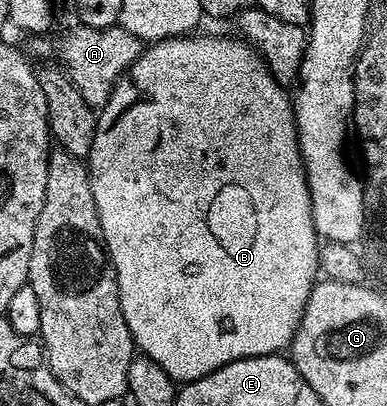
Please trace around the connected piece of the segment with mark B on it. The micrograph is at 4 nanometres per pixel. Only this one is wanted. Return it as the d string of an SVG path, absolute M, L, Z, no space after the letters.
M182 36L179 38L163 38L160 42L146 45L142 49L140 56L135 60L135 64L129 69L129 73L117 81L117 86L111 92L111 96L100 107L97 114L97 131L93 147L87 159L89 167L89 179L91 180L91 192L95 196L95 208L99 212L99 224L103 228L103 240L105 250L109 254L111 264L115 268L115 276L119 284L119 304L123 308L123 320L133 337L134 347L144 357L155 360L167 376L171 376L174 383L184 384L194 382L227 364L231 364L240 358L254 358L264 354L276 354L284 351L292 343L297 325L301 323L301 317L305 311L313 287L319 278L319 235L313 223L313 205L309 195L309 182L305 178L305 163L301 156L301 147L297 144L297 119L295 117L295 106L285 95L286 87L274 78L272 72L266 65L265 59L259 55L257 50L240 37L235 38L197 38L198 36Z

